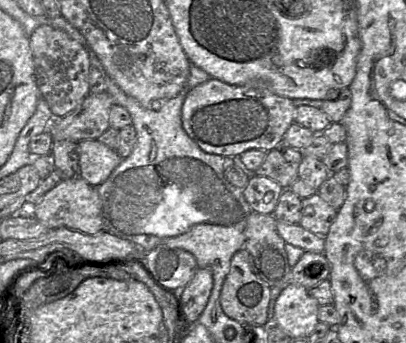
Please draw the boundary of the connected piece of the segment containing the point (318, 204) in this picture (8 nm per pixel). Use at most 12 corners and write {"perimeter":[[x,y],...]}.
{"perimeter":[[318,193],[302,199],[299,225],[325,237],[338,210]]}

